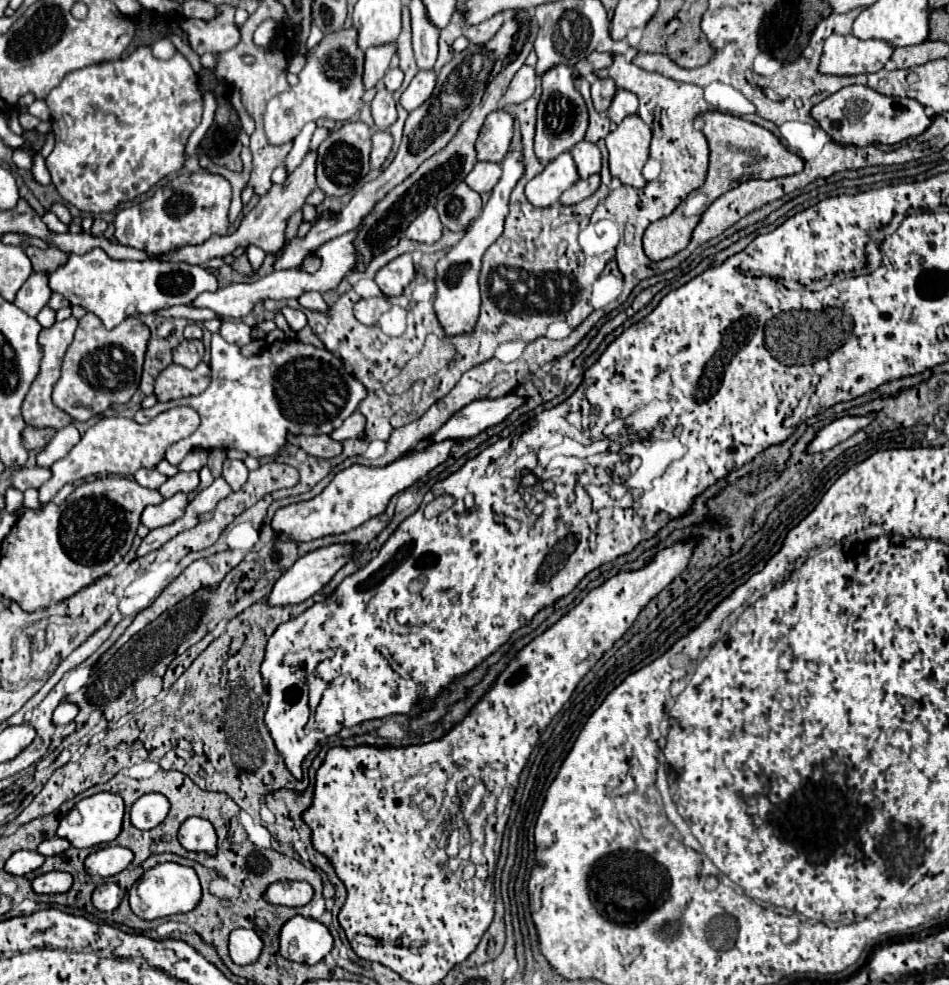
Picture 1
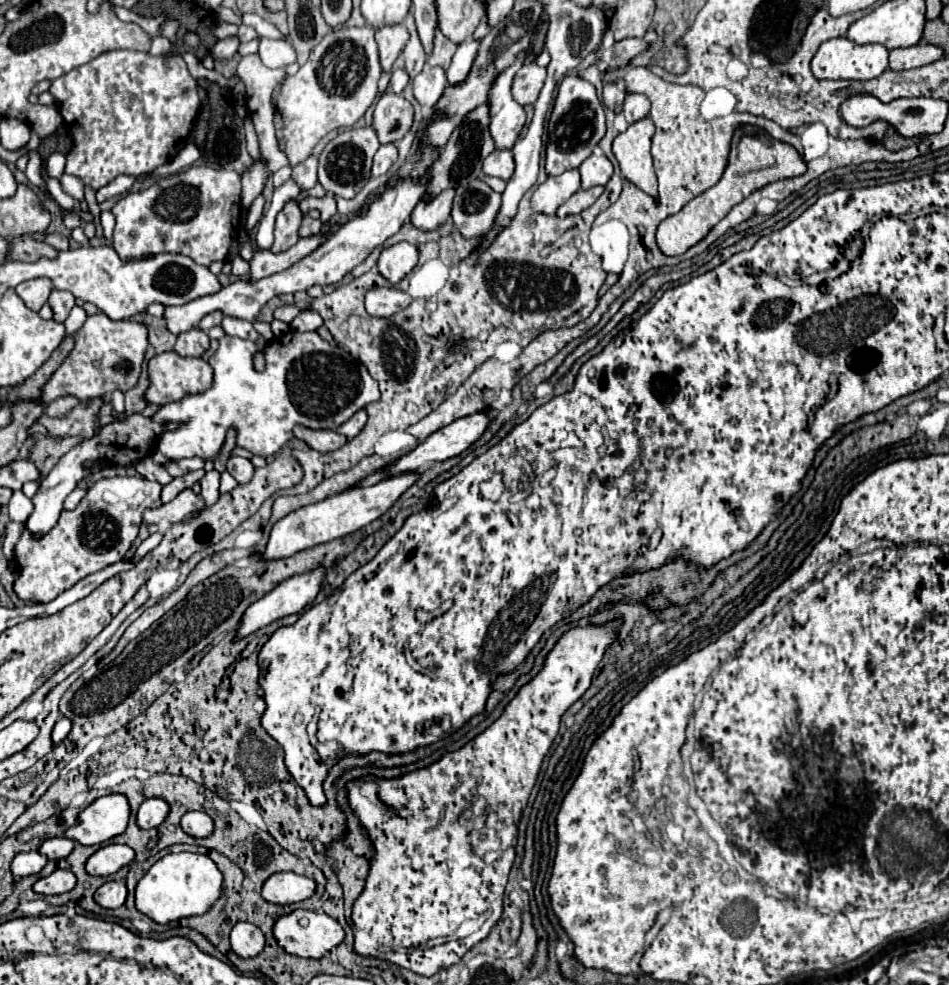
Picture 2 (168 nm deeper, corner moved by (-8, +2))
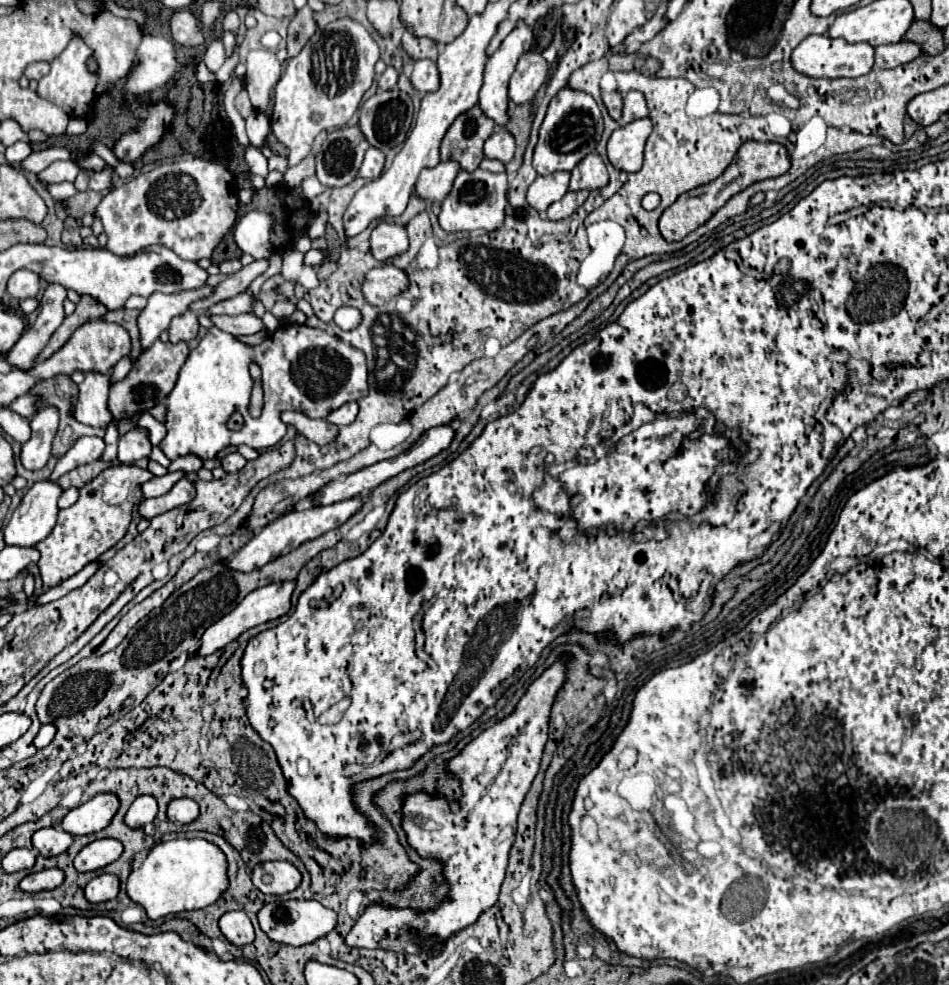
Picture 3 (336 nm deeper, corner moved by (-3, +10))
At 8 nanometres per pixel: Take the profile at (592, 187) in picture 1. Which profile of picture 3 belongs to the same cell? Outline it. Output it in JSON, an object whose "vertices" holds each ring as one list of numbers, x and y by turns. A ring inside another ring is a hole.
{"vertices":[[581,190,581,192,567,192,561,200,553,202,549,208,547,208,547,218,549,220,561,220,561,218,567,218,571,216,589,196,589,190]]}

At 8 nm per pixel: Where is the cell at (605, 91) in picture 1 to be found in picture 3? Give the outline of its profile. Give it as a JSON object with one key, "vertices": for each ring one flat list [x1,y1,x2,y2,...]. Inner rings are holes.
{"vertices":[[615,90,615,92,603,92,603,102,611,114,613,120,619,120,621,118,621,94]]}

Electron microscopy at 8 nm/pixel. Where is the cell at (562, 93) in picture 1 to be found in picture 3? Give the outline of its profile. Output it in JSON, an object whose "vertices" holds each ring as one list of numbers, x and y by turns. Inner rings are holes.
{"vertices":[[565,86,561,88,561,92,557,92,557,96,551,100,547,108,547,116,541,124,539,142,533,154,533,168,541,176,557,170,573,170,581,158,585,158,595,150,597,142,601,140,601,134,603,134,603,118,593,96]]}

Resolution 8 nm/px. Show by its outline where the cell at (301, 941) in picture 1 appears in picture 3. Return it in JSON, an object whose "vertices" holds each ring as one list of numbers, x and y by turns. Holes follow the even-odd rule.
{"vertices":[[315,900,269,902,259,912,259,926,273,942,289,944,289,946,305,946,327,936,337,926,337,914]]}

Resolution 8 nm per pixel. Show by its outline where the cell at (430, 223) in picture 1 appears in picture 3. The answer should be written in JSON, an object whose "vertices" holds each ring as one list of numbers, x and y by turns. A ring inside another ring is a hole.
{"vertices":[[439,162,435,168,425,168,415,184,415,196,431,202,445,200,457,172,459,172,457,162]]}

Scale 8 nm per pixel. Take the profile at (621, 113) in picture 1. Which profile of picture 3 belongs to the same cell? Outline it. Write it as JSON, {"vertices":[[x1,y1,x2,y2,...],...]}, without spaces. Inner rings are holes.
{"vertices":[[631,90,623,96,623,118,621,124,629,124,637,118,645,118,649,114,647,104,645,104,645,96,637,90]]}

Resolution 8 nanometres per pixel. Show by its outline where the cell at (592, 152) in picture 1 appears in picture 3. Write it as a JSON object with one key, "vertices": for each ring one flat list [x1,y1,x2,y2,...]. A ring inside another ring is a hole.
{"vertices":[[591,152,589,156,585,156,571,172,571,190,597,190,601,186,605,186,609,180,607,168,601,160,601,156,597,156,597,152]]}

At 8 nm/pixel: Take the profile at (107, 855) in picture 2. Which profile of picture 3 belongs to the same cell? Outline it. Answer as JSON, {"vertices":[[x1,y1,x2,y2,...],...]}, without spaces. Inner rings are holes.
{"vertices":[[103,838,87,844,77,856,75,856,75,868,79,872,99,870,107,864,115,862,123,852,123,844,115,838]]}

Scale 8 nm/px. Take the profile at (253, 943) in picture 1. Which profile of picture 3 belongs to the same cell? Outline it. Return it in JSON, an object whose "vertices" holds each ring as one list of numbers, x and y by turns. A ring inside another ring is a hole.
{"vertices":[[243,910,223,914,219,920,219,928,221,928,223,936,235,946,245,946,245,944,251,944,255,940,253,924]]}

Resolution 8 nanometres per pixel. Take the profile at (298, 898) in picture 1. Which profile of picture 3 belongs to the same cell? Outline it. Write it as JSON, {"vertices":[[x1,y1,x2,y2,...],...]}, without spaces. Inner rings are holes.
{"vertices":[[265,862,255,866,253,884,263,894,287,894,301,884,301,872,289,862]]}

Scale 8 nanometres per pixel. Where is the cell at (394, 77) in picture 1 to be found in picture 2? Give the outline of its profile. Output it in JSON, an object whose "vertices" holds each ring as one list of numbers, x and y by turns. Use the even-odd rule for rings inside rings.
{"vertices":[[394,70,392,72,392,78,390,78,390,84,388,84,388,90,394,92,394,94,400,94,408,84,408,74,406,70]]}

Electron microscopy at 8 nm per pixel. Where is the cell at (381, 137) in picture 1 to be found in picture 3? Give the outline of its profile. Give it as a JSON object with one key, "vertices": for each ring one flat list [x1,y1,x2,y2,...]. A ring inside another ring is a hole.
{"vertices":[[371,146,365,152,365,160,363,160,363,166,359,170,359,176,373,180,373,178,377,178,383,172,383,164,385,164,385,154,379,148]]}

